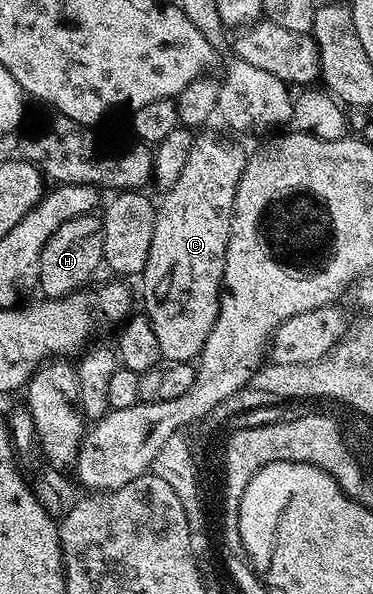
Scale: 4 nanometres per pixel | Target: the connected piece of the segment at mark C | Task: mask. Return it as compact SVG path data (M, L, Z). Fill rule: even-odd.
M198 133L191 144L187 164L179 180L169 190L164 191L162 202L156 203L157 219L155 233L151 235L151 252L147 252L147 264L141 269L141 294L145 297L143 313L155 328L159 340L162 359L166 363L192 363L201 357L201 349L207 344L207 336L215 328L215 320L221 307L221 281L225 271L227 240L231 236L231 220L235 192L243 176L247 161L247 150L237 142L216 138L213 134Z

